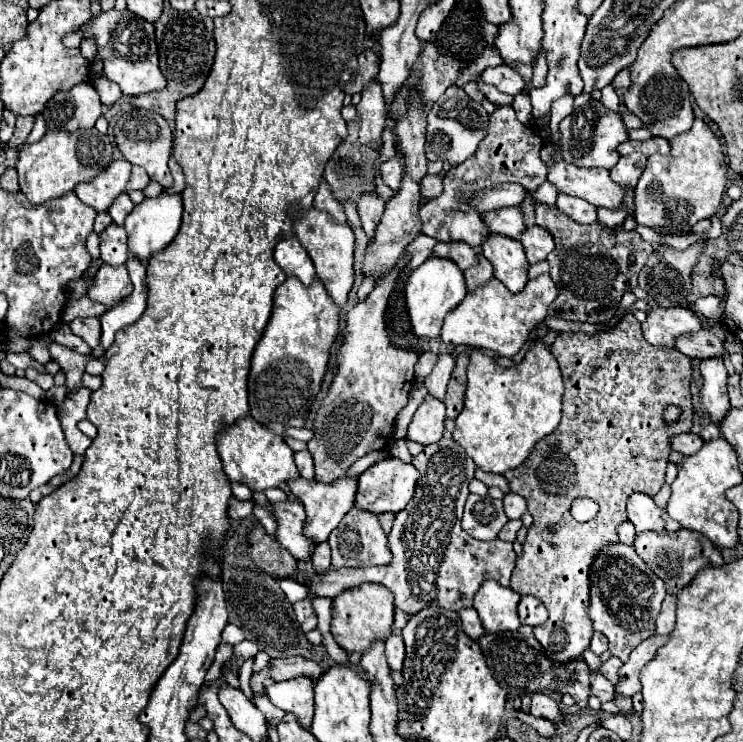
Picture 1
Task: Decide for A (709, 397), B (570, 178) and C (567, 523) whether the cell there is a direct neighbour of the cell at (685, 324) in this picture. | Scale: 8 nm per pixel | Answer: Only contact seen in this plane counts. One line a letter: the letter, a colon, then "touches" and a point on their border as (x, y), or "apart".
A: apart
B: apart
C: touches (651, 343)

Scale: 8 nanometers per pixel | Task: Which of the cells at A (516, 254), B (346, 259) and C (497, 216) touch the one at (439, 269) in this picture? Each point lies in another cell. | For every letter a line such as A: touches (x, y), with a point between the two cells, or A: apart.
A: apart
B: apart
C: apart

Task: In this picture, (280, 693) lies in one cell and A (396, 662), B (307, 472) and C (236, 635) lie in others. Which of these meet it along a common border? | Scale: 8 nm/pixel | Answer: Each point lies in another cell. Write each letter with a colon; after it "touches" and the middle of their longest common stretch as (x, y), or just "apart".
A: apart
B: apart
C: apart

